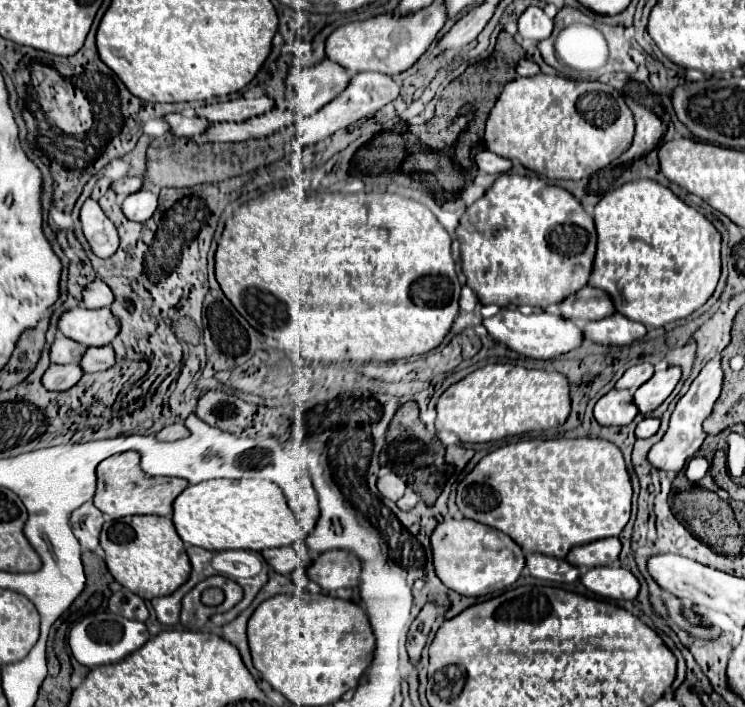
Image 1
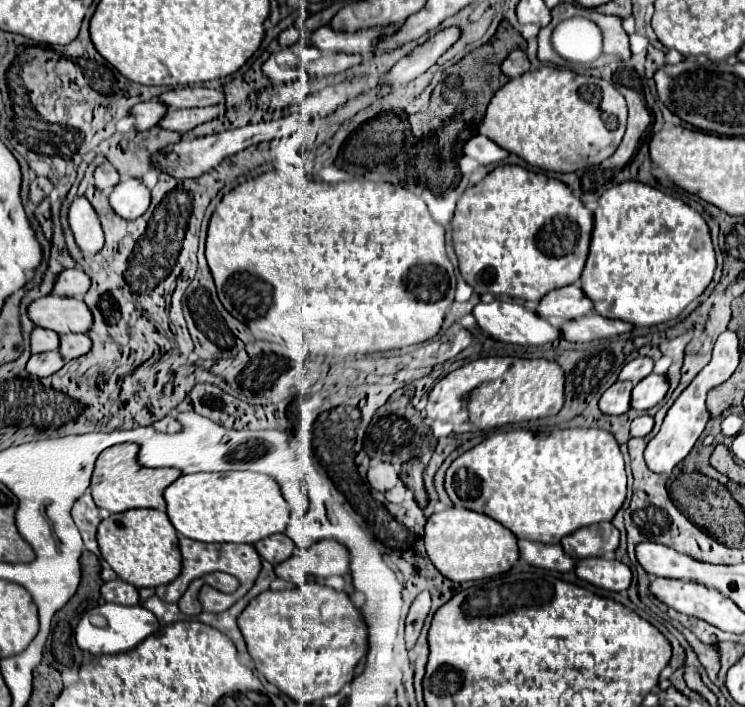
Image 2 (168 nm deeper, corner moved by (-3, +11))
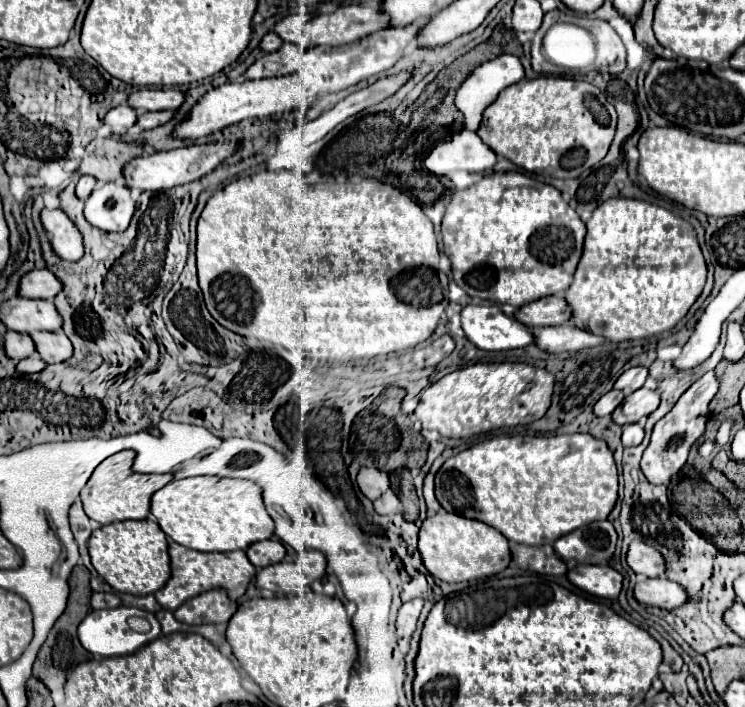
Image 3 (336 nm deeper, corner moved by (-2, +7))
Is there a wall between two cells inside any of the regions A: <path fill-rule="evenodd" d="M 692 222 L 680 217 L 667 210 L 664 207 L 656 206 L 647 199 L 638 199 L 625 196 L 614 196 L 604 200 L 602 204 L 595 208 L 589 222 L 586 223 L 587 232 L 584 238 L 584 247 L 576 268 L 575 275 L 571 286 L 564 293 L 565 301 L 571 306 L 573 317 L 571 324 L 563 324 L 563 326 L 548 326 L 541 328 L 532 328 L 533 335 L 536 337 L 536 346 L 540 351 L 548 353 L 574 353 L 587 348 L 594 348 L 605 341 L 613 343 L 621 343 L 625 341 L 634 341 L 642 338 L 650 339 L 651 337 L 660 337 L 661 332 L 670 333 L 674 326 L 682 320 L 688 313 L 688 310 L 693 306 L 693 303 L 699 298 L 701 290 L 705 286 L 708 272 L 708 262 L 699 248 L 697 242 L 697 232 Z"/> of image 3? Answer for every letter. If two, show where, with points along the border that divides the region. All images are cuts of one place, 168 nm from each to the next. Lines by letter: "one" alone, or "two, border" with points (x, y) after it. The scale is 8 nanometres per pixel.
A: two, border (571, 324), (601, 335), (606, 340)

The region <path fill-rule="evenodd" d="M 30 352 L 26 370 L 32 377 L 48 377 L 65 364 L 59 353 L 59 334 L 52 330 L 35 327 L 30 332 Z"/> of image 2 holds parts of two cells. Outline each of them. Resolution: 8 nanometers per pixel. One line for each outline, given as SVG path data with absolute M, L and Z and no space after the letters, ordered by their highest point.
M35 327L30 332L31 354L59 351L59 334L45 328Z
M48 351L44 353L31 354L26 370L32 377L44 378L58 373L65 364L59 351Z

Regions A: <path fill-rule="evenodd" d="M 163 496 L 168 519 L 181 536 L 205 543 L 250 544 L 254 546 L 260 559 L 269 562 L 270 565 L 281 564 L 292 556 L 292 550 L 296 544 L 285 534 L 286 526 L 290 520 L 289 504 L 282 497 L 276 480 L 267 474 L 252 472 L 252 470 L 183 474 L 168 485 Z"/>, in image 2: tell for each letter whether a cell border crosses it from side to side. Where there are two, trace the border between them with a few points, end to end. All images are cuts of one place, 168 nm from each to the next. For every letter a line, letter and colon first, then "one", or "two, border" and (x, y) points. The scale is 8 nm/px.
A: two, border (284, 534), (281, 532), (272, 533), (259, 539), (253, 545)

